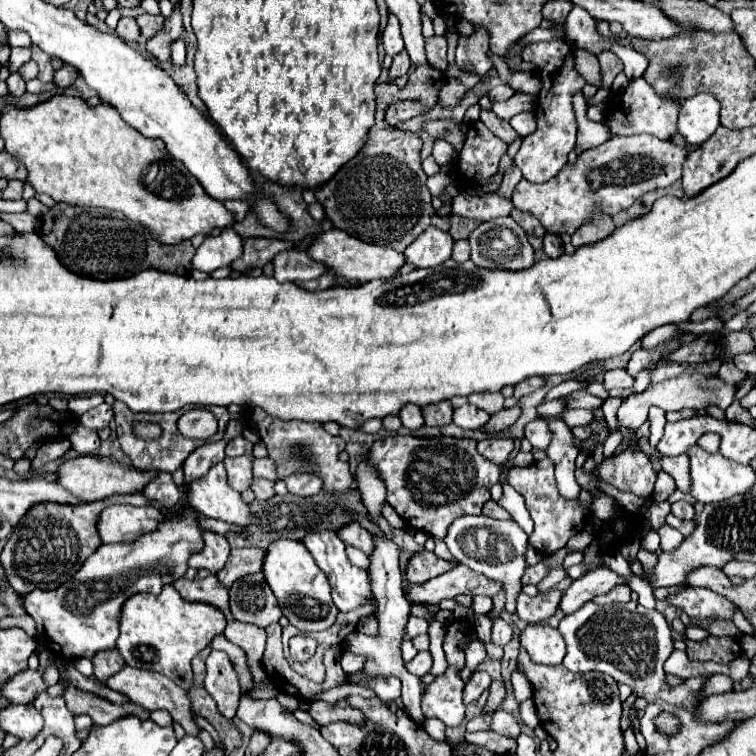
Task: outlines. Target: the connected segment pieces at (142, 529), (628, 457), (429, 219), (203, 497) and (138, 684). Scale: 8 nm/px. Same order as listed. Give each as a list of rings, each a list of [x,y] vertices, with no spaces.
[[[111,505],[101,511],[97,531],[103,543],[131,543],[145,533],[157,531],[165,523],[165,515],[155,507]]]
[[[629,449],[619,453],[617,457],[609,457],[597,465],[597,473],[585,473],[577,469],[577,483],[589,491],[591,495],[603,493],[599,483],[611,483],[619,491],[629,491],[641,499],[653,499],[653,485],[655,485],[655,471],[641,449]]]
[[[427,65],[411,71],[405,89],[397,89],[393,83],[375,85],[375,125],[369,129],[365,145],[355,155],[355,159],[337,171],[337,175],[315,189],[315,197],[323,205],[325,217],[333,223],[333,227],[347,231],[365,243],[391,247],[395,251],[403,251],[407,243],[411,243],[431,225],[439,227],[441,231],[449,231],[449,219],[439,217],[431,205],[431,193],[425,185],[427,175],[423,173],[419,159],[421,139],[415,133],[399,131],[387,125],[383,119],[387,105],[399,99],[421,101],[427,97],[427,87],[431,89],[431,101],[437,101],[437,93],[445,79],[447,77],[443,71]]]
[[[223,463],[213,465],[203,477],[183,485],[183,493],[191,507],[211,519],[241,527],[249,523],[249,507],[243,503],[241,495],[227,485]]]
[[[125,665],[121,671],[117,671],[115,675],[111,675],[107,681],[105,681],[107,687],[127,695],[133,703],[145,707],[147,711],[155,711],[155,709],[165,709],[171,713],[173,721],[177,721],[187,735],[197,735],[199,727],[195,725],[195,721],[191,719],[193,711],[191,711],[191,705],[189,705],[189,699],[187,699],[187,691],[177,687],[171,679],[159,675],[159,673],[153,673],[153,671],[145,671],[145,669],[137,669],[137,667],[129,667]]]

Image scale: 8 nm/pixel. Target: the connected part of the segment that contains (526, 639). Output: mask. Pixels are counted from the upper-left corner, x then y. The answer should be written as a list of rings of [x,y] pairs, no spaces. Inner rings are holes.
[[[533,623],[527,625],[519,635],[521,647],[529,653],[533,663],[557,665],[565,657],[565,641],[557,629],[549,627],[547,623]]]

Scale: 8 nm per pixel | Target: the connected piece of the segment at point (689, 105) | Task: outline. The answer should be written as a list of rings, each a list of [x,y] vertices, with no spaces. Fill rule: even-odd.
[[[697,93],[689,97],[687,103],[683,103],[679,111],[677,131],[685,137],[689,145],[701,145],[721,125],[719,111],[721,111],[721,105],[715,95]]]

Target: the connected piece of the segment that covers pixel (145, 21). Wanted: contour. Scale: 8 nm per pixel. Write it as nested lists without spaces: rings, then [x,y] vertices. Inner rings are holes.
[[[143,13],[139,19],[137,19],[137,25],[141,29],[141,35],[145,39],[151,39],[157,35],[157,31],[163,29],[165,25],[165,17],[163,15],[149,15],[149,13]]]

